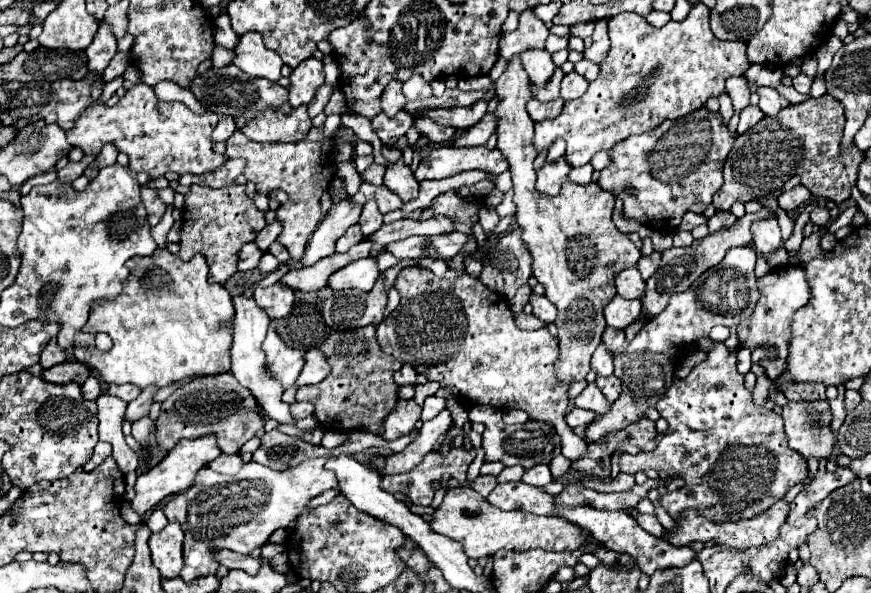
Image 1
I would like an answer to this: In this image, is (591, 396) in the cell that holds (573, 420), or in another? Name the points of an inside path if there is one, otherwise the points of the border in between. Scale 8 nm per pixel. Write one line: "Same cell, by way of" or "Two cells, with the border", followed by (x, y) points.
Two cells, with the border (571, 405), (575, 405), (577, 408), (582, 408), (583, 410), (591, 410), (591, 412), (595, 412), (597, 416)

